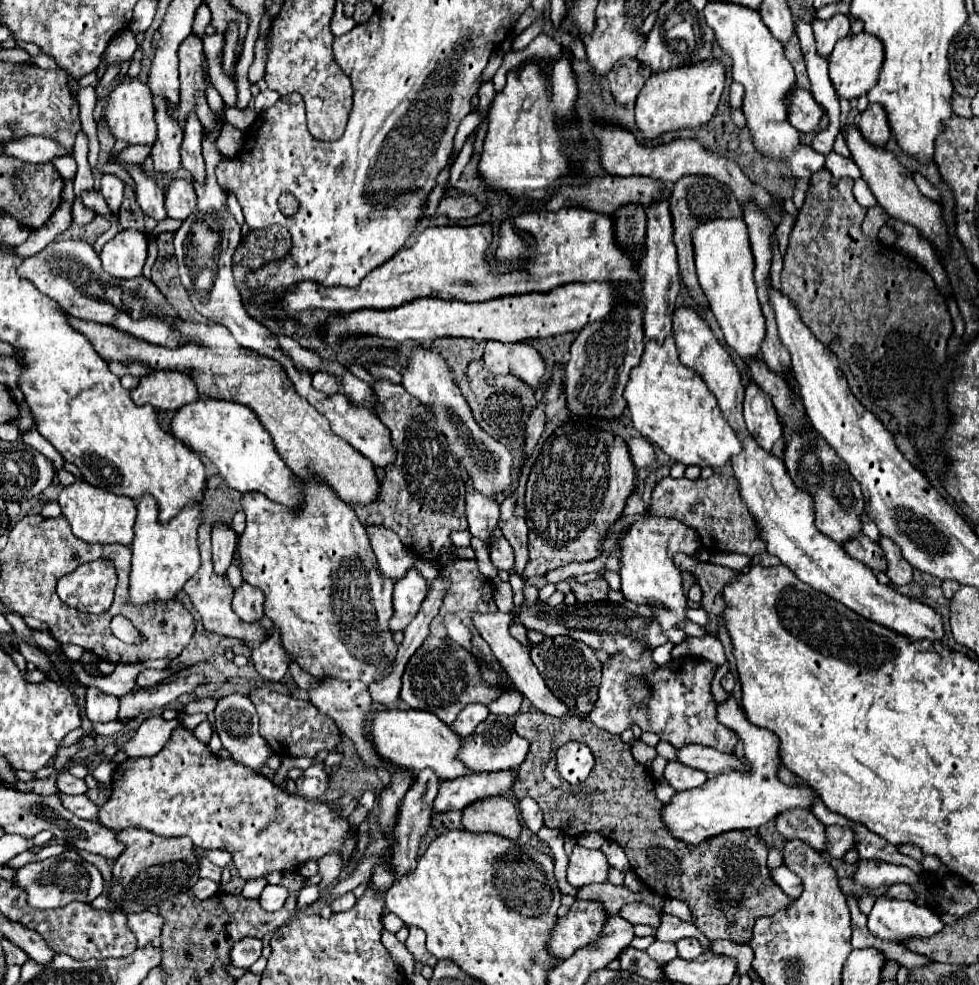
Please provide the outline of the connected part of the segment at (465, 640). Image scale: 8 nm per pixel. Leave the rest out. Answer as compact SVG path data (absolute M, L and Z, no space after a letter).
M445 616L445 626L447 626L447 634L451 640L455 640L457 644L461 644L463 648L467 650L473 650L471 648L471 632L465 630L465 626L461 624L459 618L455 616Z

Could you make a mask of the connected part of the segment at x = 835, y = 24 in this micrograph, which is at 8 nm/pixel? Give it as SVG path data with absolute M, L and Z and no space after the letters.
M835 14L831 20L815 20L815 42L817 42L817 54L827 58L835 46L837 40L845 38L849 32L849 18L845 14Z

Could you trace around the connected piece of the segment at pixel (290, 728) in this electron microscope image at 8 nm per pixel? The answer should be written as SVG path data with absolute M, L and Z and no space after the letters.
M257 688L249 694L251 702L257 708L257 714L261 718L261 736L269 742L271 750L279 756L307 756L315 758L321 750L331 750L341 742L339 730L335 722L319 712L311 702L299 700L293 696L285 696L279 692L273 692L269 688Z

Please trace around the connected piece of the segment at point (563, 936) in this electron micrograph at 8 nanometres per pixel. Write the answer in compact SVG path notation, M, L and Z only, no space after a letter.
M573 902L569 914L557 920L557 926L553 928L553 934L547 942L549 950L561 962L567 960L575 950L587 946L599 936L605 924L605 916L607 914L601 902Z

